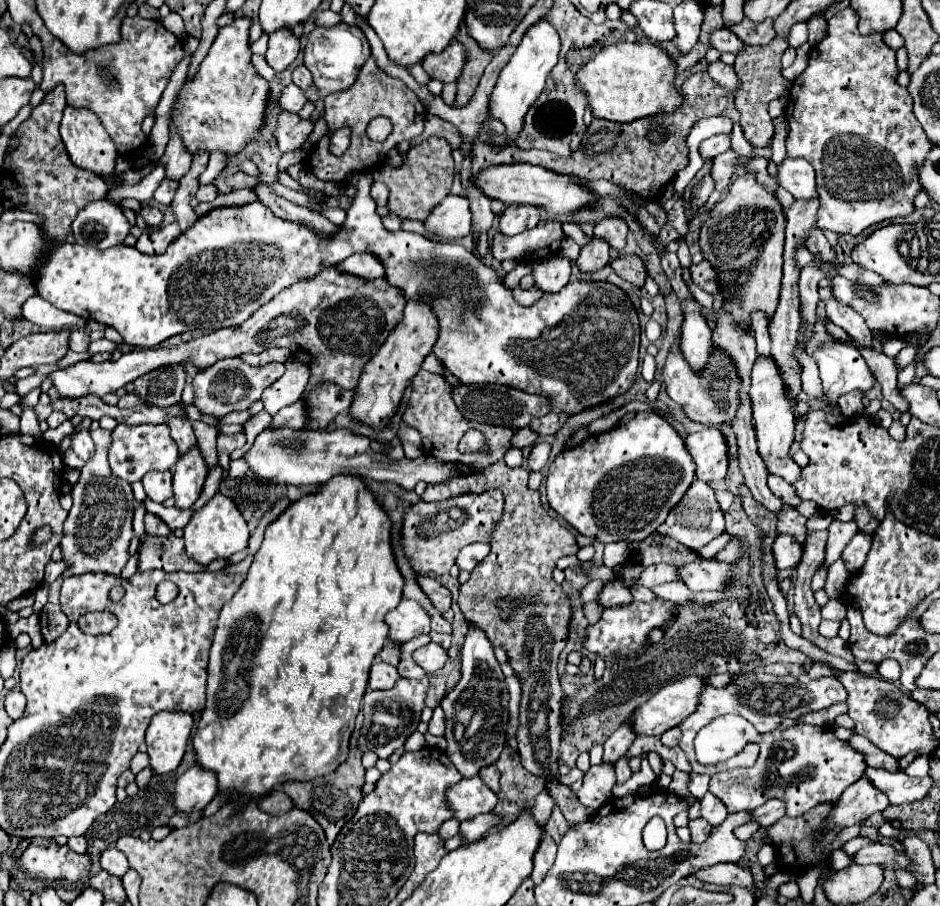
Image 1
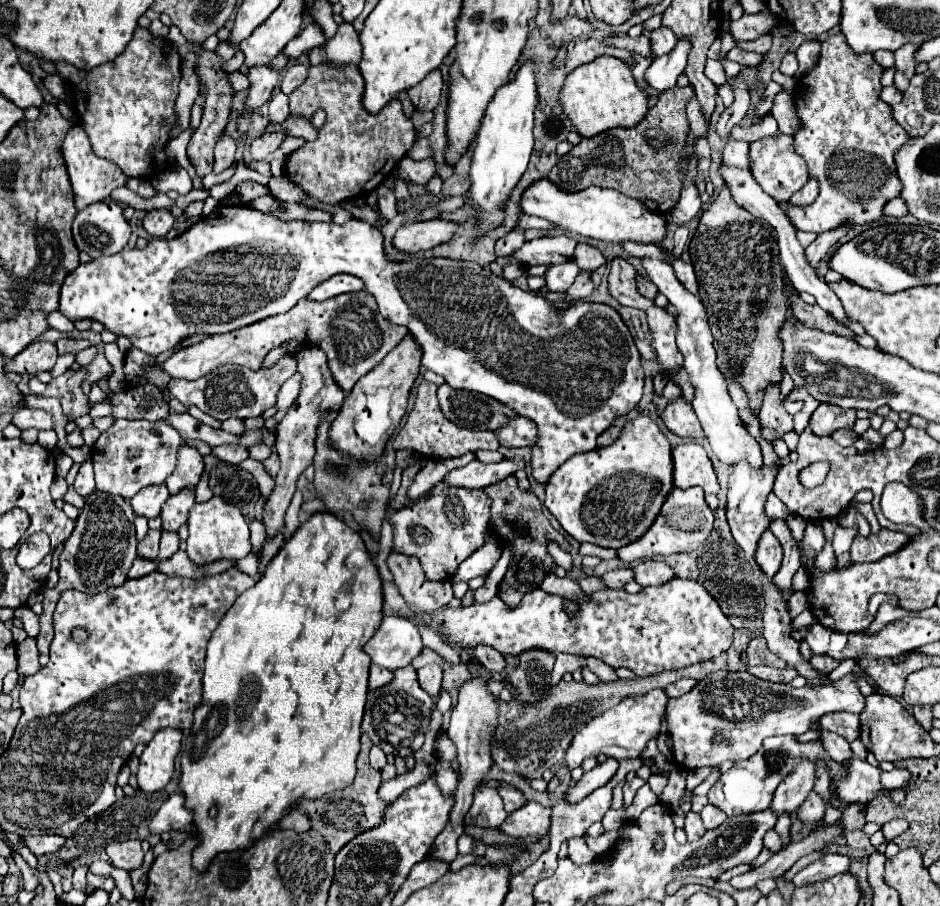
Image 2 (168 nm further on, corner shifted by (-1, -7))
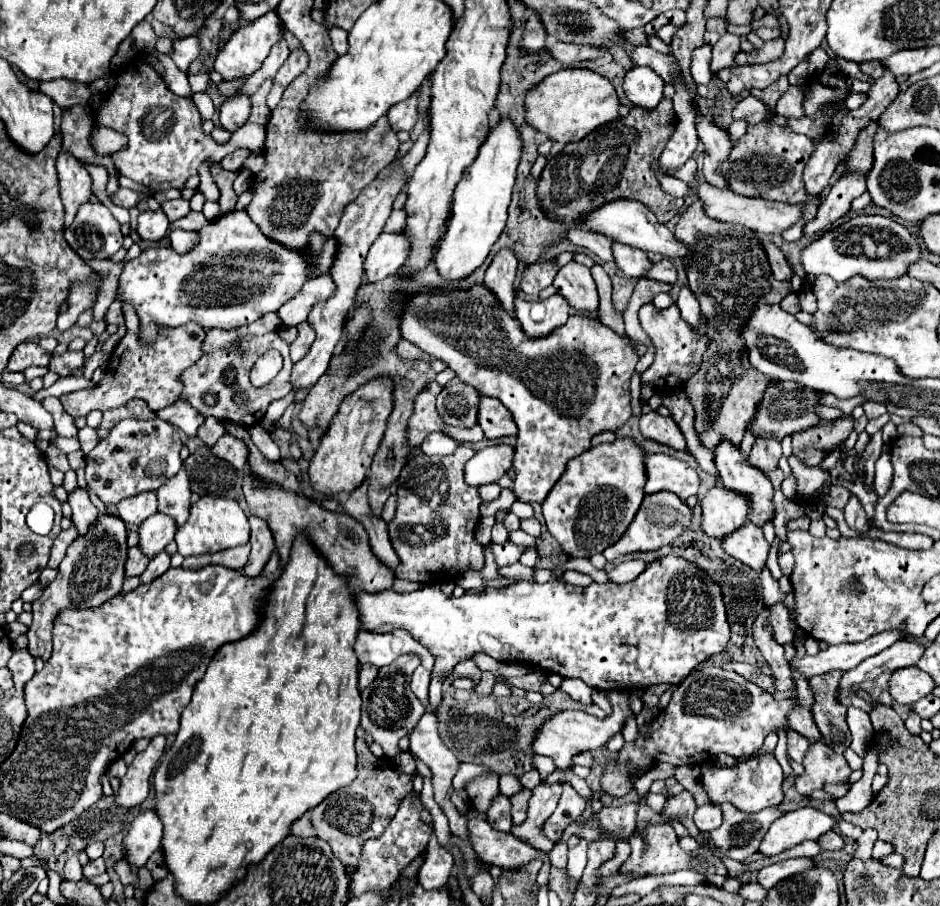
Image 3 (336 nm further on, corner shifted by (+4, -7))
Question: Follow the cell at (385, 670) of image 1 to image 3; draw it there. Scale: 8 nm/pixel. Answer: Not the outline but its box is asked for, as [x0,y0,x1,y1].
[359,664,377,690]

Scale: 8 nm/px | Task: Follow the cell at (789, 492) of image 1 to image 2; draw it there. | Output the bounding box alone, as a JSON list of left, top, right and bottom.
[766,494,788,520]

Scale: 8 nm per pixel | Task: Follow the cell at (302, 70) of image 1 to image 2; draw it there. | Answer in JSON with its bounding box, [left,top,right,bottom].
[280,64,308,94]

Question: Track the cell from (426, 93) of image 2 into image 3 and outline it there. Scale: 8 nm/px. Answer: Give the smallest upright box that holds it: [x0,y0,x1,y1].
[387,90,419,132]

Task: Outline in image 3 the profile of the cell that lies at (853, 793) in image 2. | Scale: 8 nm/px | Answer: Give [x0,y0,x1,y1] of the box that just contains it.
[795,742,853,794]

